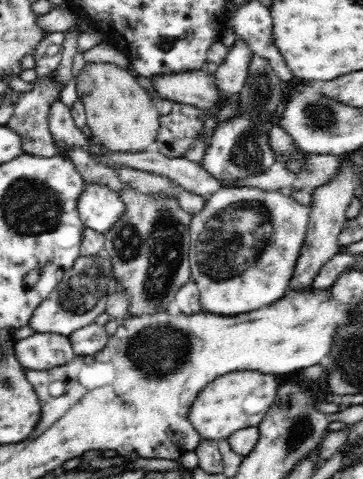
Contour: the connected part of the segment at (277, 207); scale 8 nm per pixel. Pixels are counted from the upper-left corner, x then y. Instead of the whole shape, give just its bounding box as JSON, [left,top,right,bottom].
[189,186,310,317]

